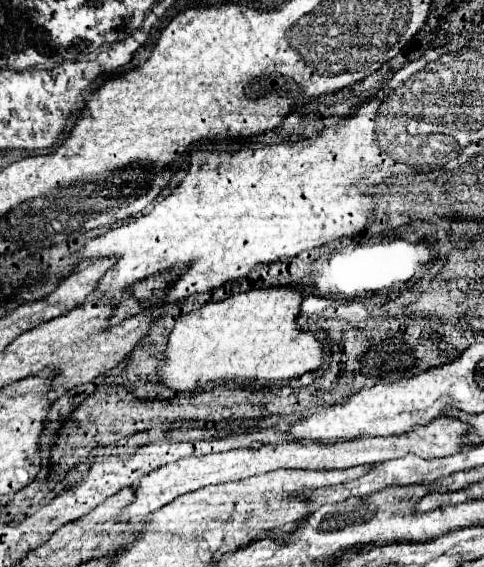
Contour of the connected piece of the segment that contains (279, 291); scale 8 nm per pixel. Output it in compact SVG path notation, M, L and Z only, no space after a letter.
M253 288L227 296L219 302L207 302L199 310L183 314L181 318L177 318L169 334L165 366L159 368L161 382L177 392L187 392L215 380L289 380L317 370L323 364L323 344L313 332L303 332L297 328L301 300L303 296L297 288Z

